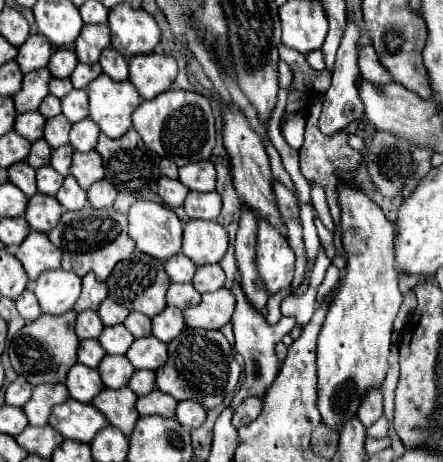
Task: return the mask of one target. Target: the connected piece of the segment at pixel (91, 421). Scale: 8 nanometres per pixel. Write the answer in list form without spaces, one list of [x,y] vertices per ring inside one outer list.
[[[69,399],[53,407],[49,425],[55,427],[65,439],[89,443],[97,431],[109,425],[109,421],[93,405]]]

